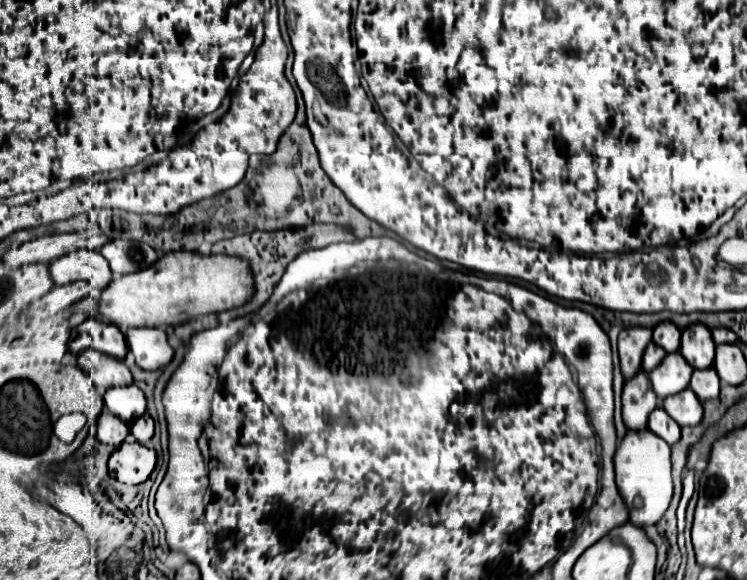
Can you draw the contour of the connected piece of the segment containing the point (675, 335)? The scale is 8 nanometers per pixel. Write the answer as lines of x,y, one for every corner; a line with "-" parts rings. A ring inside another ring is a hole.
662,321
654,327
654,341
668,353
676,353
680,349
680,329
672,321

